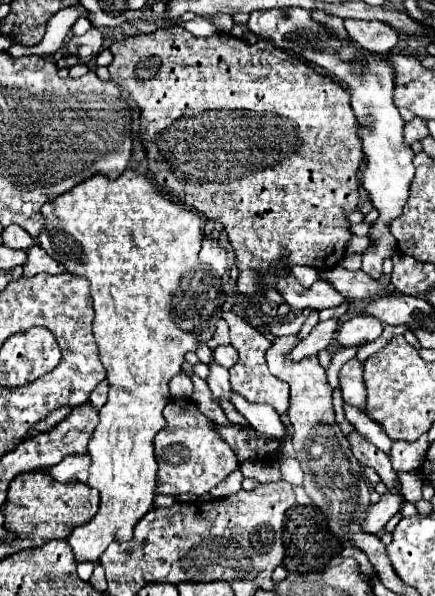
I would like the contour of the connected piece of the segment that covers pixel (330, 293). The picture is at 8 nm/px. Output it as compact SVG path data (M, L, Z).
M290 272L276 276L276 290L292 306L292 312L298 312L304 308L324 310L346 302L346 298L342 298L342 294L338 294L328 282L316 280L310 288L304 288Z

